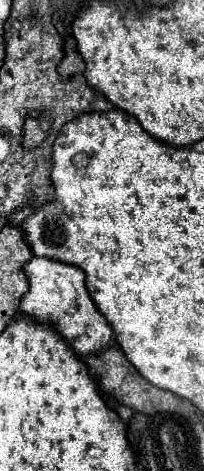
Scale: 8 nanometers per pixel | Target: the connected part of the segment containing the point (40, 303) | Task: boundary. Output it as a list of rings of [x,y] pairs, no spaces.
[[[33,256],[29,262],[25,262],[23,272],[27,276],[29,290],[21,298],[19,312],[33,316],[39,322],[53,324],[53,328],[67,342],[77,338],[77,342],[75,342],[77,354],[97,354],[109,344],[113,330],[107,324],[105,316],[97,310],[97,306],[89,298],[89,292],[85,288],[85,276],[83,276],[81,268],[71,266],[71,264],[63,264],[57,260]]]

